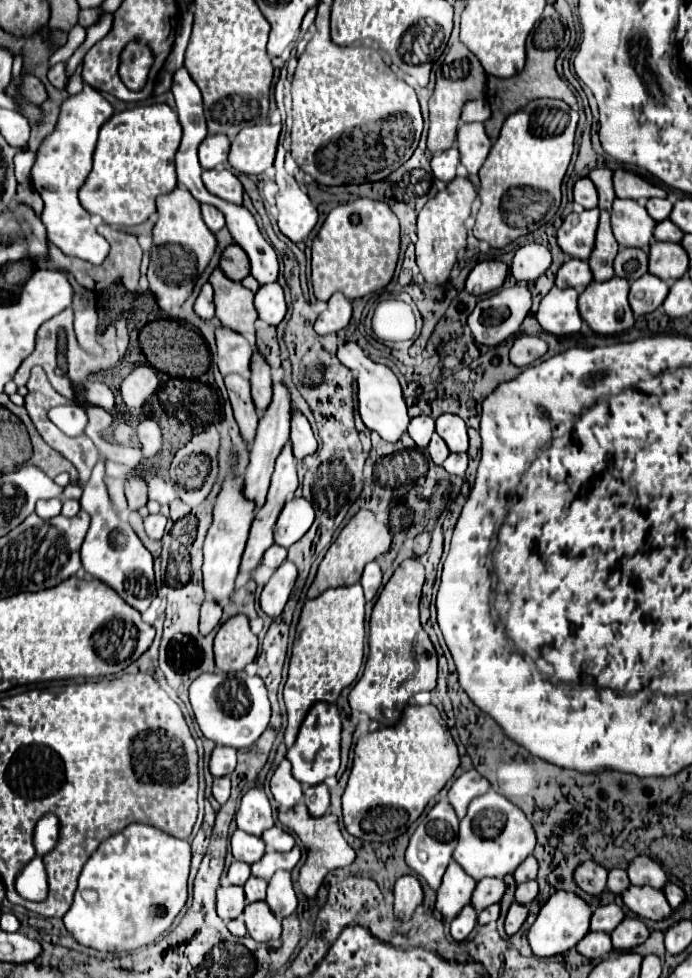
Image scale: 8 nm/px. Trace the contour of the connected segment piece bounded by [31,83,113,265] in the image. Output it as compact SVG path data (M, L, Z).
M83 83L83 91L75 97L69 97L61 105L61 113L55 125L55 131L49 133L37 153L31 169L31 183L39 191L45 207L41 221L47 229L49 240L65 254L91 261L95 265L103 263L109 253L109 243L95 231L91 215L79 203L77 191L85 183L93 165L93 151L99 135L99 127L113 115L111 103L95 91L91 85Z

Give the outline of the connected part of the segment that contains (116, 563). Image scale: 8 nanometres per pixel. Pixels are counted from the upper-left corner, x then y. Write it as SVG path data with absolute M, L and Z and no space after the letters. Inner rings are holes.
M97 463L92 470L89 483L83 487L83 497L81 497L81 509L91 515L91 525L85 537L85 543L81 547L81 563L85 571L107 583L117 595L137 609L139 613L145 613L155 597L155 577L153 577L153 557L149 557L147 549L135 535L135 531L129 527L129 523L123 523L113 509L113 503L107 495L107 487L103 483L105 477L105 467Z

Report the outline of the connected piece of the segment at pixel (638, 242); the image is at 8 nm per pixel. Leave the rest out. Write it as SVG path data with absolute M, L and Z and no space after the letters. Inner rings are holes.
M615 199L611 211L613 235L623 247L645 247L653 237L653 227L657 225L643 203L631 199Z

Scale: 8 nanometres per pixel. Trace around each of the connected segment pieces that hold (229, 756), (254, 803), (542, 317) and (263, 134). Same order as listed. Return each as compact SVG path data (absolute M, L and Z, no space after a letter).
M215 747L213 753L211 753L211 761L209 761L209 769L211 769L211 775L213 777L223 777L223 775L231 775L233 769L235 769L235 763L237 763L237 757L235 757L235 749L231 747Z
M249 789L243 799L241 807L237 811L237 827L251 835L261 835L263 831L273 827L273 813L269 799L263 789Z
M553 287L541 301L537 311L539 325L553 335L577 333L583 325L577 311L577 291Z
M283 123L272 125L250 125L233 139L229 151L229 163L235 171L257 175L273 165L277 139Z

